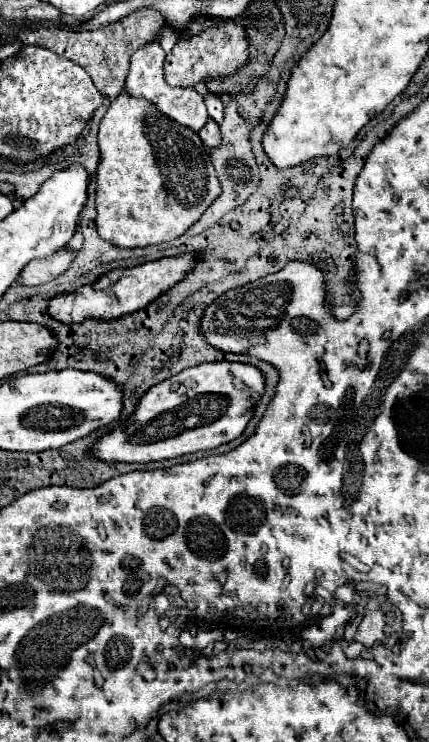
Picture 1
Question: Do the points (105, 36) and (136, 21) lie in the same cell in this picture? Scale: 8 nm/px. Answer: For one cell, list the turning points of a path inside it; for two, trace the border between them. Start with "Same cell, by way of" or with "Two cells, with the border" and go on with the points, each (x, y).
Same cell, by way of (123, 38)

